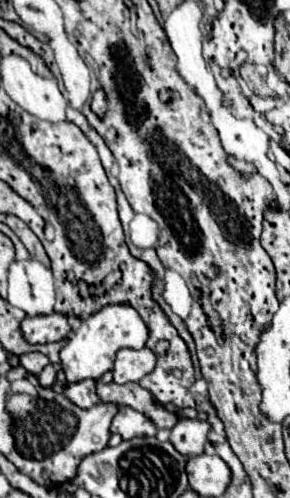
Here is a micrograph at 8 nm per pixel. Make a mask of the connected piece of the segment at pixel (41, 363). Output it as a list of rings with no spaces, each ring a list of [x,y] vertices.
[[[27,353],[21,357],[21,365],[33,375],[39,375],[47,363],[49,363],[49,359],[43,353]]]

